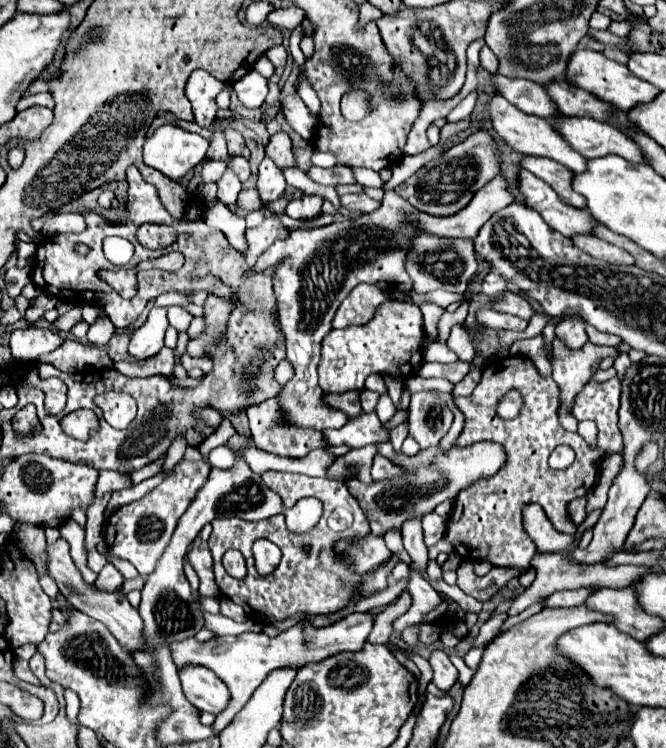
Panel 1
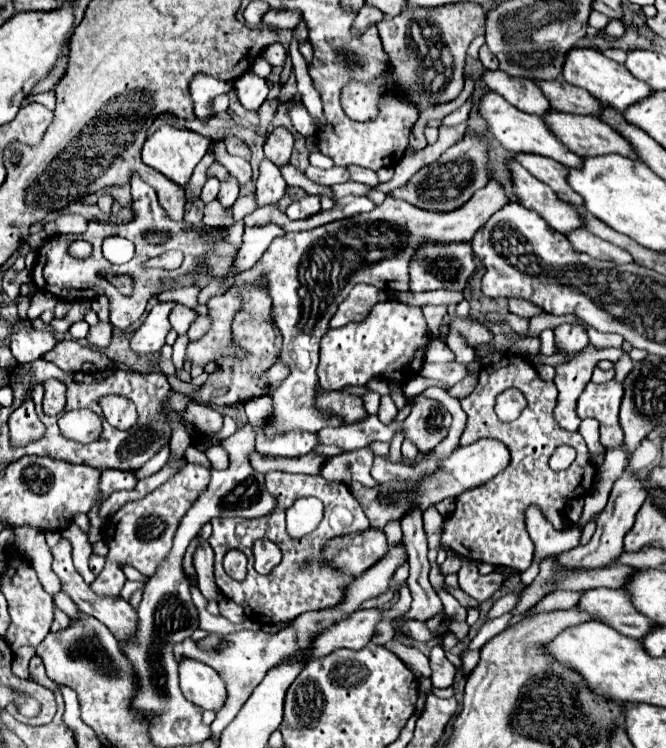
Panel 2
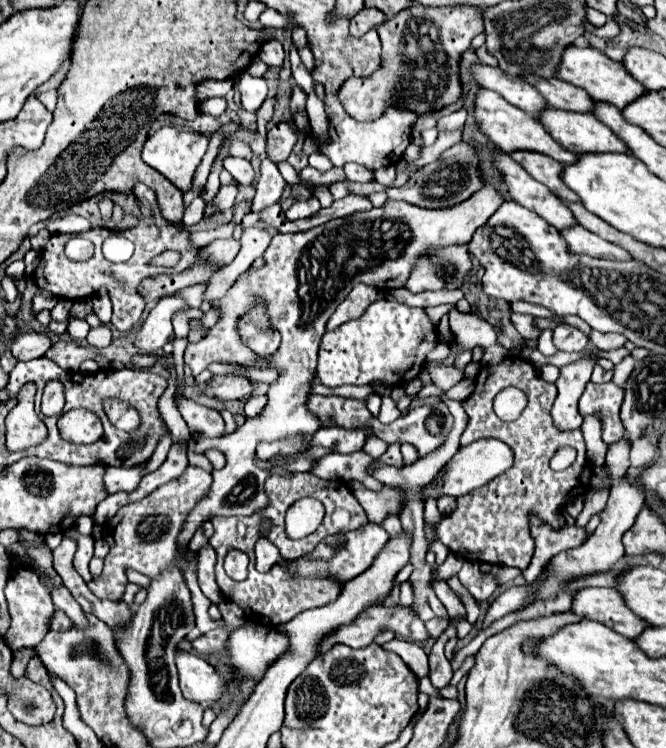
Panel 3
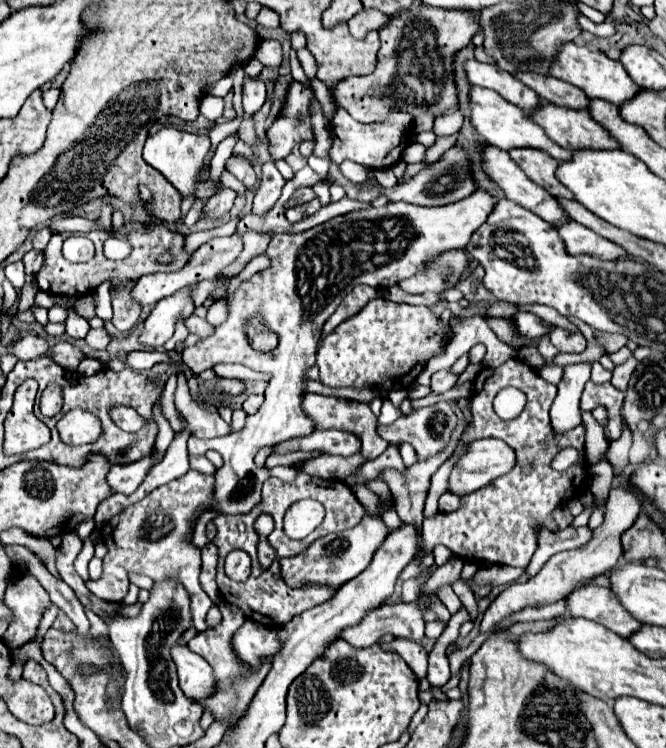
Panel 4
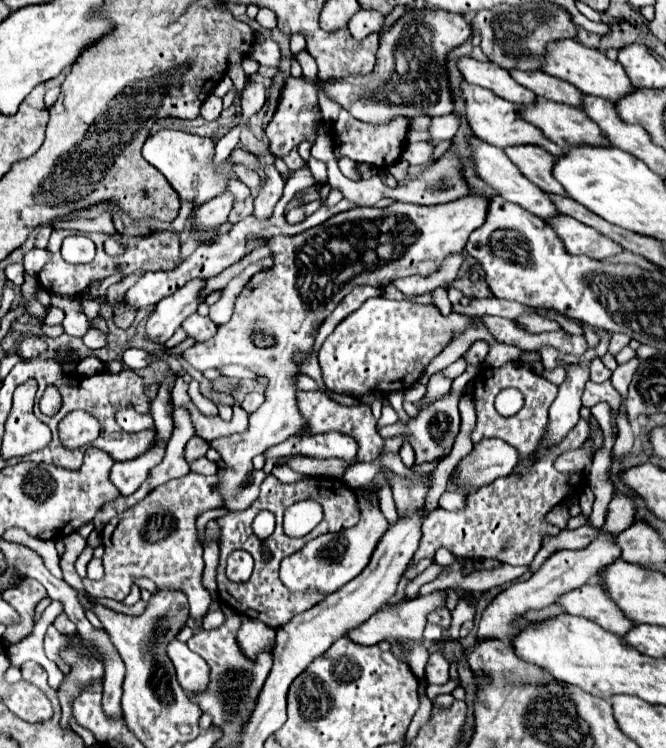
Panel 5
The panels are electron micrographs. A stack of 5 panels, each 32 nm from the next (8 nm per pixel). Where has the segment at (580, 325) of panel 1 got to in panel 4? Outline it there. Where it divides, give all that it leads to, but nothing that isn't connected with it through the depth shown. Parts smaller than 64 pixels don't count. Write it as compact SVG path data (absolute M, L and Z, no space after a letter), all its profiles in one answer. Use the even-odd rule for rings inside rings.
M554 328L550 332L550 340L560 352L584 352L586 350L586 338L580 332L566 332L564 328Z

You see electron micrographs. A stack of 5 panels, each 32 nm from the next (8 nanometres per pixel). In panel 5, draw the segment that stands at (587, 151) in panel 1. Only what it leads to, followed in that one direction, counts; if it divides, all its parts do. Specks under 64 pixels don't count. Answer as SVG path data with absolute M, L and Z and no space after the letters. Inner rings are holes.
M538 100L536 104L518 108L546 138L566 150L574 146L610 146L600 126L588 120L588 114L580 108L564 108L564 104L552 104L552 100Z

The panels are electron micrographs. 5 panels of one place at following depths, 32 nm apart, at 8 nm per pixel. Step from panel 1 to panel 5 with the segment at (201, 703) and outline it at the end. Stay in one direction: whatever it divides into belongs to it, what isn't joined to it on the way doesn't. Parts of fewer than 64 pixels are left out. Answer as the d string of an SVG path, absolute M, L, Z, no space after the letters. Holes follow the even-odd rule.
M184 642L168 644L168 656L176 666L178 682L186 694L202 694L210 684L210 666Z

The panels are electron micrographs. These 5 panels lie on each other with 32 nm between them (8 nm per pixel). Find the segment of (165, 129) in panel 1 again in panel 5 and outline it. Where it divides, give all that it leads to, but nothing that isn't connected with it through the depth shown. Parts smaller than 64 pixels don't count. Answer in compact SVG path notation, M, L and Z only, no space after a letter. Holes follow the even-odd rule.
M168 128L148 136L148 140L142 148L142 156L146 162L150 162L156 170L160 170L164 174L164 178L180 194L180 200L190 200L196 206L204 204L212 196L218 196L220 192L224 192L228 176L234 176L234 172L232 172L234 164L244 164L252 170L256 170L256 166L258 166L258 158L254 154L234 150L230 154L230 158L222 164L222 170L216 172L214 162L212 162L214 160L214 142L210 138L194 136L194 134L180 132L180 130L168 130Z

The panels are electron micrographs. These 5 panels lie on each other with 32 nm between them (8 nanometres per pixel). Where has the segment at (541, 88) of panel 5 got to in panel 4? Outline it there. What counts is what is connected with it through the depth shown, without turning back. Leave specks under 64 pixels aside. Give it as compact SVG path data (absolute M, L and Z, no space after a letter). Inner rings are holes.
M518 72L516 76L550 104L572 108L572 110L588 110L590 98L580 88L564 80L558 80L554 76L536 76L534 72Z

